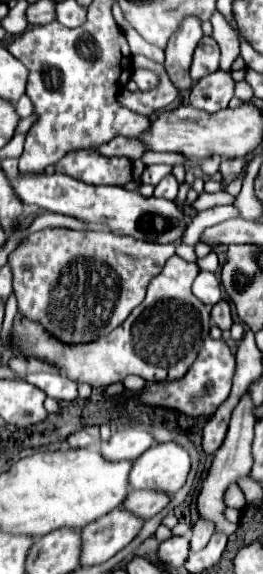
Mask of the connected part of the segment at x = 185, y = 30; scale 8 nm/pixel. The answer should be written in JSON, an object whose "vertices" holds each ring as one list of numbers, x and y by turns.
{"vertices":[[187,16,179,24,179,30,167,42,165,68,167,68,169,76,173,78,173,82,179,86,179,90,191,88,189,66,191,66,193,50,197,48,201,38,203,38,201,20,197,16]]}

